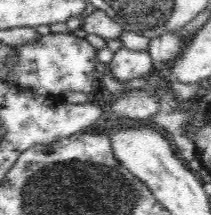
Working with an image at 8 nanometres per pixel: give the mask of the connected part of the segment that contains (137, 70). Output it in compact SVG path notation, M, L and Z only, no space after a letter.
M123 47L118 52L114 52L114 58L107 66L114 79L130 81L135 78L148 77L152 65L152 58L148 50L134 52Z

